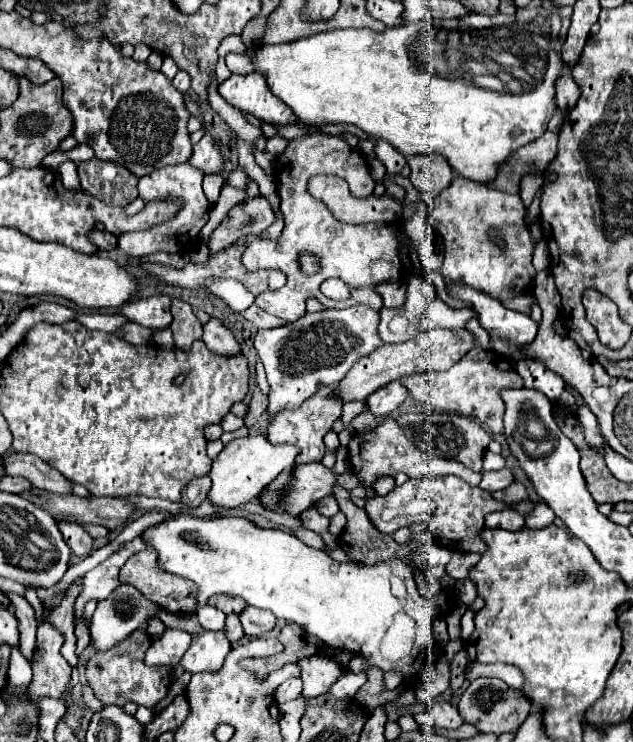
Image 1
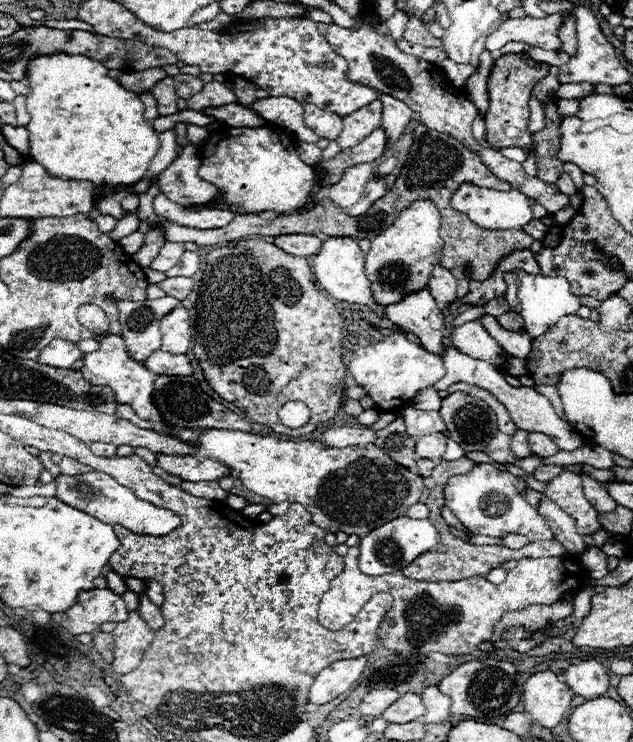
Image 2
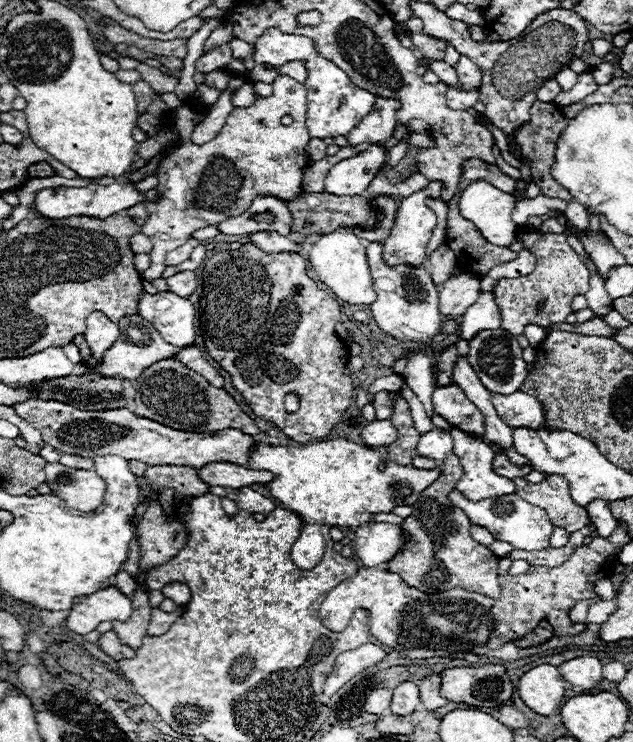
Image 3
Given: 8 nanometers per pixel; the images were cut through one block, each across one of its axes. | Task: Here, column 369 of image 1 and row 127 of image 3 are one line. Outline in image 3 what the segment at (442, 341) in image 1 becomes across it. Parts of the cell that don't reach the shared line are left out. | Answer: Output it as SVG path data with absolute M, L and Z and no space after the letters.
M376 98L376 104L360 124L346 136L352 146L360 144L376 144L388 140L396 128L396 112L400 110L400 102L392 98Z

